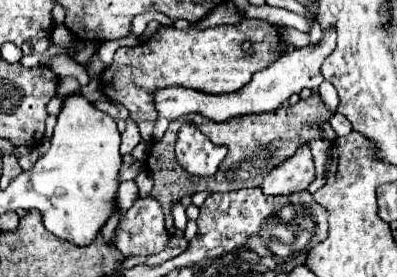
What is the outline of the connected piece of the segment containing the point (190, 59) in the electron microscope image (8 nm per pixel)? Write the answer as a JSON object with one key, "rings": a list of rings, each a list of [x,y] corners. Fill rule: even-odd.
{"rings":[[[241,20],[237,24],[221,24],[207,30],[177,30],[161,26],[157,38],[147,46],[119,48],[115,52],[111,66],[101,74],[101,90],[107,98],[127,106],[137,124],[143,120],[155,122],[157,112],[149,102],[149,90],[159,90],[161,86],[183,86],[205,94],[229,94],[245,86],[257,70],[263,70],[269,62],[277,60],[265,58],[269,46],[277,46],[277,28],[265,20]],[[245,42],[253,42],[261,58],[249,58],[249,52],[243,50]]]}

